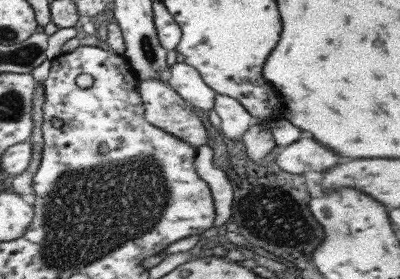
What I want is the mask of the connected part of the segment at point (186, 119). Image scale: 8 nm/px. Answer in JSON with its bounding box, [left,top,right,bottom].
[138,80,208,149]

